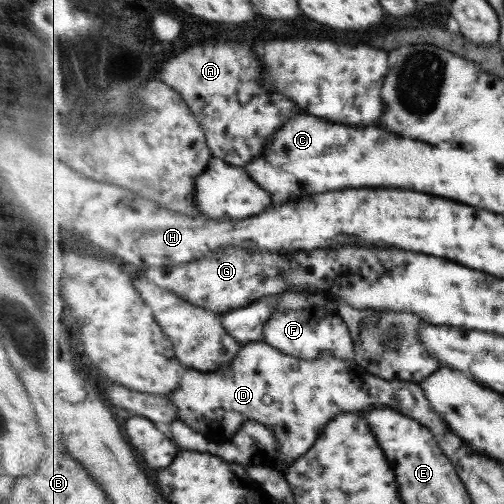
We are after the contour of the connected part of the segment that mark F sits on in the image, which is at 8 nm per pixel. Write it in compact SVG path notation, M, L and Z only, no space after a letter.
M277 307L271 315L271 319L265 323L264 340L282 353L297 359L311 360L321 357L325 353L350 361L355 361L357 358L354 338L351 338L347 322L333 312Z

